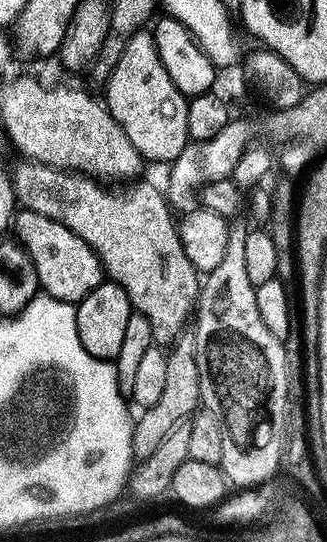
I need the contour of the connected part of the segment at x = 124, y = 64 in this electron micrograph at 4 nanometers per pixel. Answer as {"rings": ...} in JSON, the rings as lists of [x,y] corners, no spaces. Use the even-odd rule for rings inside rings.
{"rings":[[[151,27],[143,28],[130,38],[130,44],[116,66],[116,76],[106,103],[118,126],[122,126],[130,142],[134,142],[134,150],[142,154],[148,165],[169,166],[186,149],[189,143],[186,130],[188,100],[180,93],[178,86],[170,82],[170,74],[166,74],[166,66],[162,66],[162,58],[158,58],[156,33]]]}

